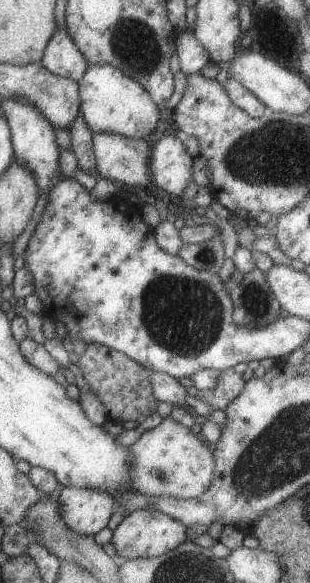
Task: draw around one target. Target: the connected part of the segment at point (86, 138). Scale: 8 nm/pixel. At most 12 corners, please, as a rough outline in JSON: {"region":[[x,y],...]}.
{"region":[[80,115],[68,128],[78,169],[97,180],[92,133]]}

